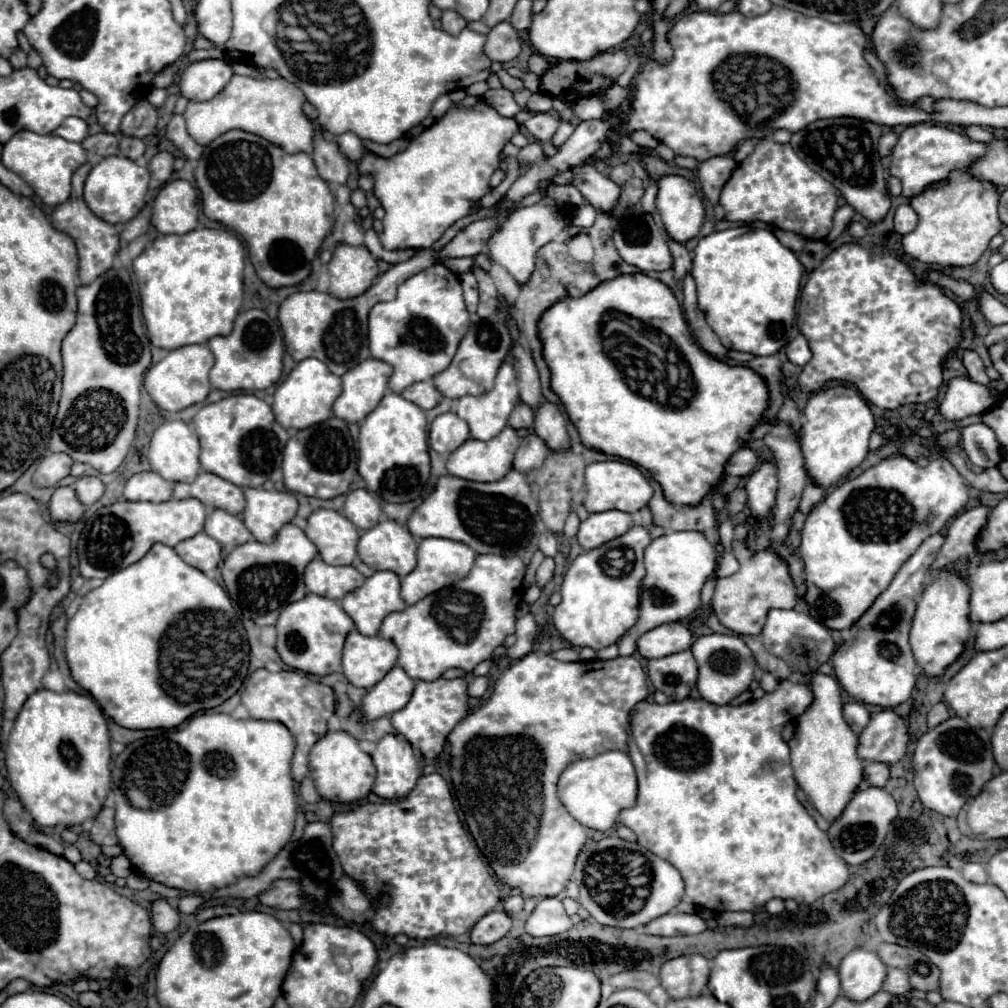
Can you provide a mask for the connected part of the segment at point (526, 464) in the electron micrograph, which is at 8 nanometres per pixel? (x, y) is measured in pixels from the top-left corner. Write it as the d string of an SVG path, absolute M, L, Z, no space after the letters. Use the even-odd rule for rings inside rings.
M530 434L528 438L522 440L518 452L516 452L516 458L514 458L514 470L520 470L524 474L536 470L542 466L542 462L546 460L548 456L548 446L546 442L536 436L536 434Z

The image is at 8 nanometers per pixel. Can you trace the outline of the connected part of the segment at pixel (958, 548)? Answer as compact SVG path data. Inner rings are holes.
M976 506L976 508L968 508L962 514L958 514L950 522L950 526L946 530L946 542L942 544L930 570L932 572L942 570L944 566L948 566L960 558L972 556L978 550L976 542L978 542L978 536L982 534L984 526L988 524L990 512L992 512L990 506Z

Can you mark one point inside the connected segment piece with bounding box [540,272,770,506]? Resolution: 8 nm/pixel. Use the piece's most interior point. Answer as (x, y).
(624, 401)

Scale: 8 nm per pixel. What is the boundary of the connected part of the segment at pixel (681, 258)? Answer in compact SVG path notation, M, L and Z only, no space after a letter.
M658 220L658 226L660 226L660 230L662 230L662 234L664 234L666 242L668 242L668 248L670 248L670 252L672 252L672 258L674 258L674 276L676 276L676 280L680 280L680 278L682 278L686 272L690 272L690 268L692 268L692 254L686 250L684 244L672 240L672 238L666 234L666 230L664 230L664 226L662 226L660 220Z

